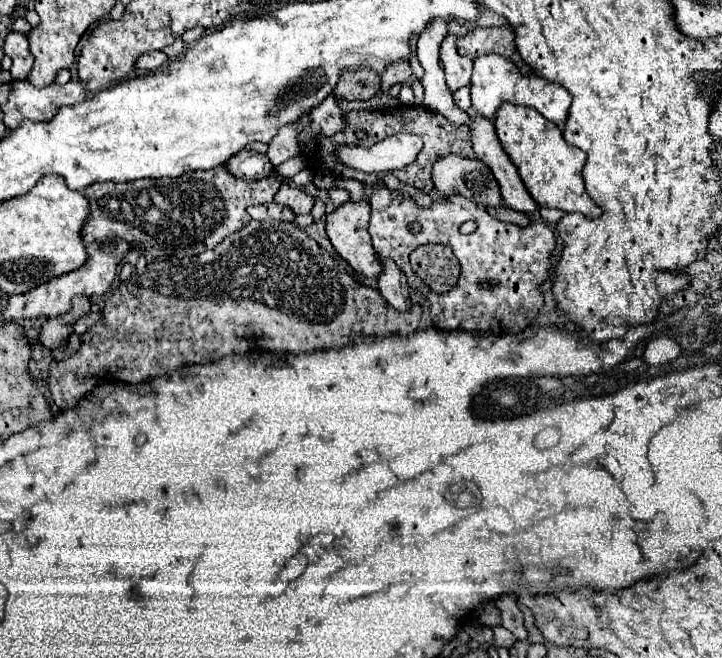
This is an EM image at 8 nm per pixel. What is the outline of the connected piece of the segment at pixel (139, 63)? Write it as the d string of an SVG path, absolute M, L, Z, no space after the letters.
M146 52L136 60L136 68L138 70L158 70L164 62L168 60L168 56L164 52Z

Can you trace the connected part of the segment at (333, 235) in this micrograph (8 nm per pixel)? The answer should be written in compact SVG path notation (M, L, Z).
M366 200L360 202L344 202L342 206L338 206L332 214L326 216L326 234L332 242L332 246L338 250L338 254L362 276L366 278L378 278L378 274L382 272L380 260L372 248L370 242L370 234L368 234L368 222L370 222L370 204Z

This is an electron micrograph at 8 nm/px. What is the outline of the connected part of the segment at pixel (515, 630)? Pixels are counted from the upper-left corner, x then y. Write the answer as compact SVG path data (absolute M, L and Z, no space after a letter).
M506 596L502 600L494 602L498 606L498 610L502 612L502 626L506 630L510 630L514 636L526 636L526 628L524 628L524 620L522 620L522 612L516 606L516 598Z

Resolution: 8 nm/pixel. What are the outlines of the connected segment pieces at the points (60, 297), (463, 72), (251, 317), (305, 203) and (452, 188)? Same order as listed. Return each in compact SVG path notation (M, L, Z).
M88 244L86 250L88 250L88 260L86 260L84 268L68 272L66 276L58 276L58 280L48 280L46 284L30 290L26 294L10 296L8 304L4 308L4 320L58 316L58 314L70 310L72 298L78 296L78 294L84 294L84 296L102 296L102 294L106 294L110 290L116 274L118 274L120 262L130 252L130 248L126 248L126 244L118 244L118 248L114 252L104 252L102 248L94 248L94 244Z
M448 34L442 40L442 44L440 44L440 60L444 64L446 86L450 88L450 92L456 92L458 88L470 84L472 58L458 54L458 50L456 50L456 36L454 34Z
M250 220L246 228L230 234L212 250L198 256L152 260L140 276L132 274L126 282L120 282L104 300L102 320L80 336L82 346L70 358L50 364L48 384L54 404L64 410L72 408L82 394L88 394L100 382L140 384L178 366L206 364L230 352L242 354L242 334L250 338L252 346L260 346L262 350L302 354L322 348L342 348L348 344L352 332L408 336L418 330L420 316L420 304L412 304L406 312L398 312L386 304L374 286L360 284L352 278L336 262L336 256L324 250L296 222Z
M282 184L280 190L276 192L274 200L278 204L288 206L294 214L310 214L312 204L314 204L314 198L308 192L300 190L300 188L294 188L290 184Z
M442 156L434 162L432 180L442 196L464 194L482 206L500 206L500 188L492 170L478 158Z

